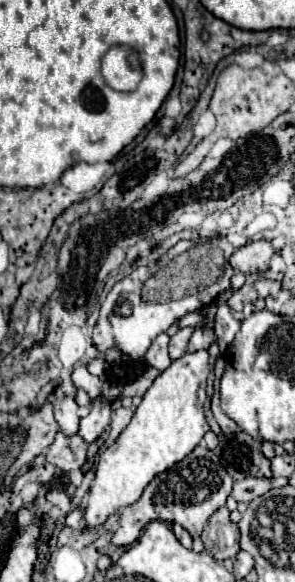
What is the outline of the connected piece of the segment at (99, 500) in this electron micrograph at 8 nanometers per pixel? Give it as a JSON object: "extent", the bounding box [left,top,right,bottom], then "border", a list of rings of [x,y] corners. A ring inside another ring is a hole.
{"extent":[84,351,210,529],"border":[[[208,351],[186,353],[162,371],[144,393],[130,425],[120,437],[98,455],[94,485],[84,499],[84,521],[88,529],[98,529],[120,507],[132,505],[144,487],[158,475],[182,461],[194,451],[200,439],[210,431],[204,411],[198,403],[198,391],[208,379]]]}

